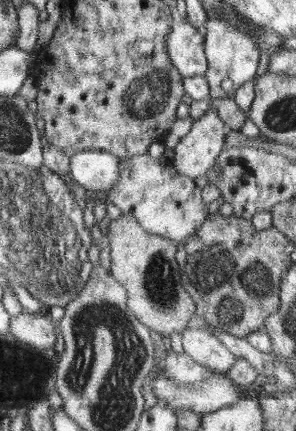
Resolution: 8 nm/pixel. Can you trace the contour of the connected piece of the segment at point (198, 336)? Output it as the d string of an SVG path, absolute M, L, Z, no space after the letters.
M186 328L182 333L182 342L184 351L194 361L216 374L226 375L238 359L206 329Z

